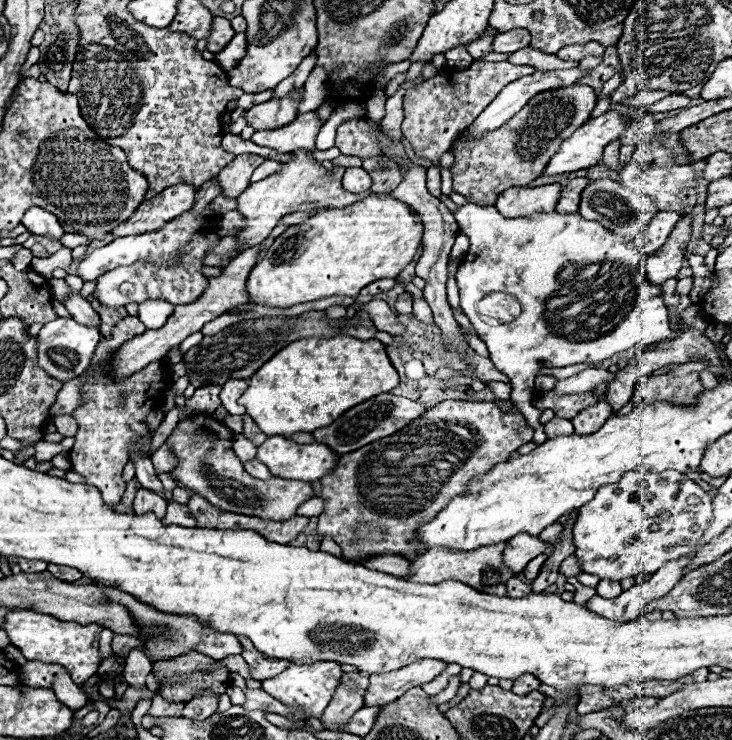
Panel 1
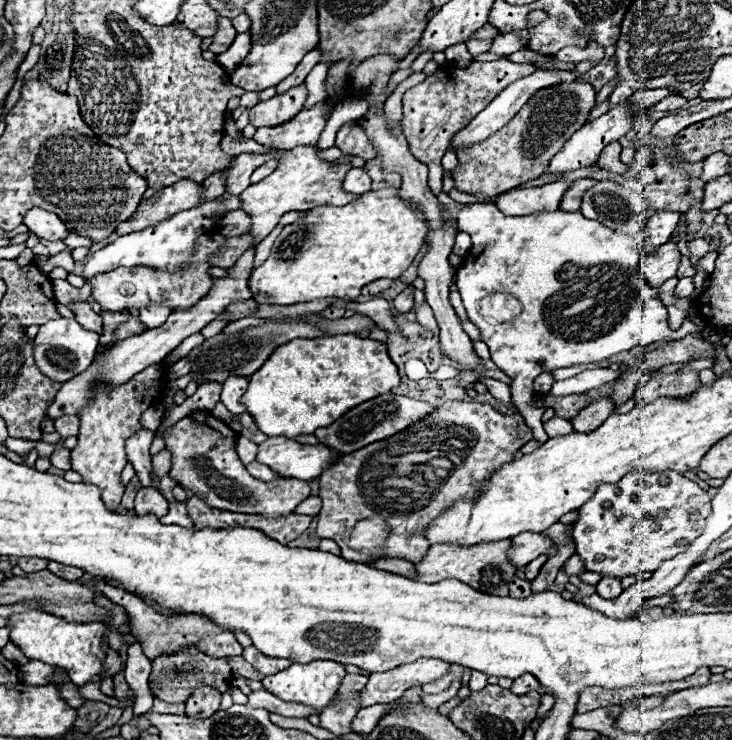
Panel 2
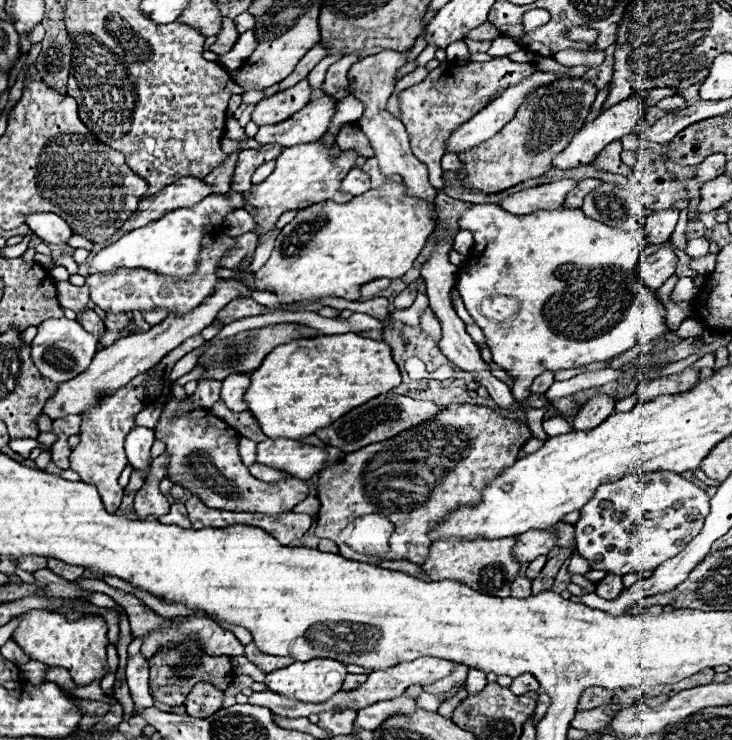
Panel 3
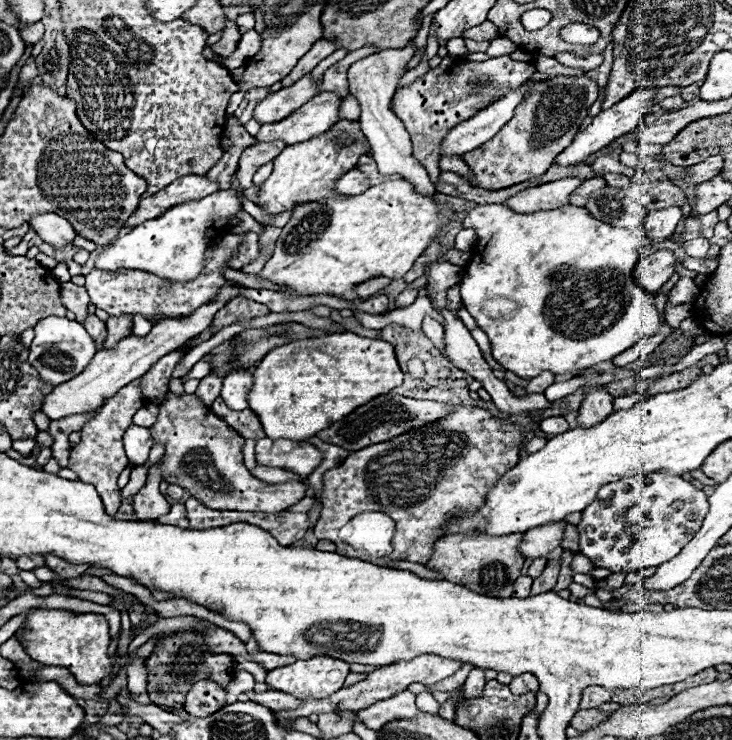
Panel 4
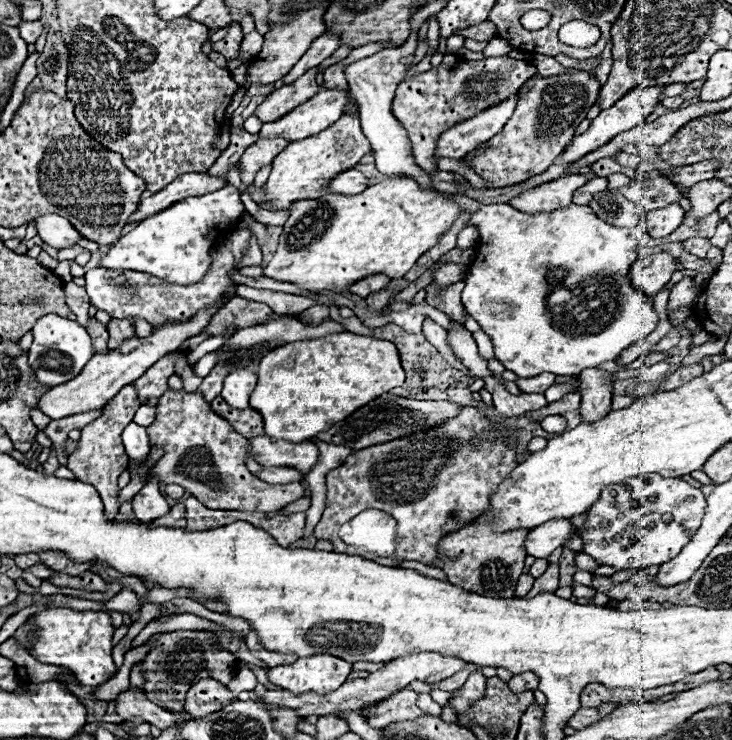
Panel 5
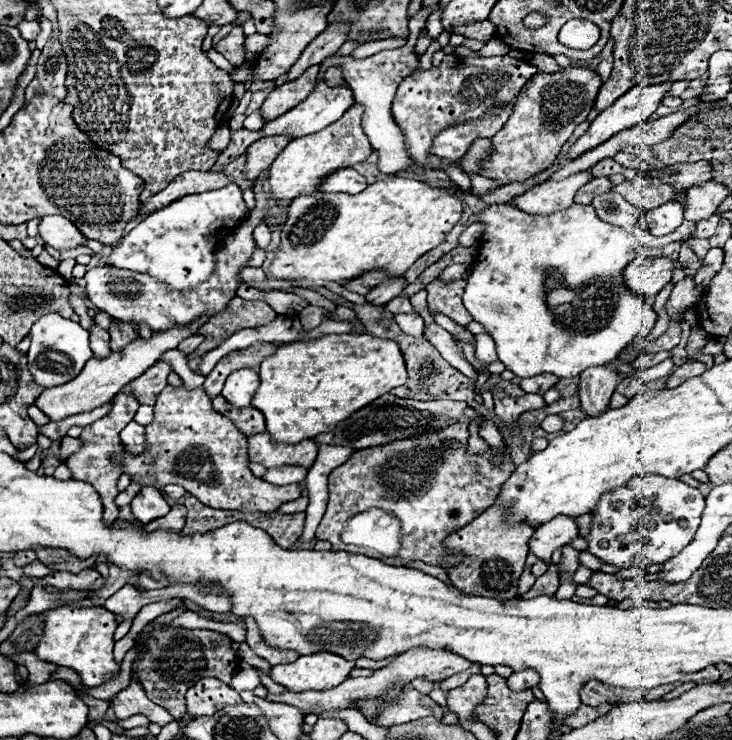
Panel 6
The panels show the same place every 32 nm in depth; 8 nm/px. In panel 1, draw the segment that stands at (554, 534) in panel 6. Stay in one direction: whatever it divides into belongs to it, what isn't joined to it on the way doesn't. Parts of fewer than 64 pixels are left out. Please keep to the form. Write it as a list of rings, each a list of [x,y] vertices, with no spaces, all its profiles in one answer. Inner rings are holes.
[[[530,534],[514,536],[508,542],[508,548],[504,548],[504,564],[512,568],[512,574],[518,574],[528,564],[528,560],[534,560],[546,548],[548,542],[542,542],[538,536],[530,536]]]

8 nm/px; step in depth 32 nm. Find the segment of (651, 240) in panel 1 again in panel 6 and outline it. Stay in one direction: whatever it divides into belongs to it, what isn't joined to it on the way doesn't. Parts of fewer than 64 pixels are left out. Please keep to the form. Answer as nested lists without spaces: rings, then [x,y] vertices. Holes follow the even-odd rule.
[[[668,202],[656,210],[646,212],[644,218],[648,222],[652,236],[666,236],[682,224],[682,214],[684,214],[684,208],[680,202]]]

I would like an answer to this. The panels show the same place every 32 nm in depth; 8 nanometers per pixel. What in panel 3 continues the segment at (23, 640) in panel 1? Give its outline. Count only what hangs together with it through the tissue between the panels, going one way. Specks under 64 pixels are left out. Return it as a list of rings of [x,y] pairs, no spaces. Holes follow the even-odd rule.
[[[30,610],[26,614],[14,616],[18,618],[18,628],[12,634],[12,640],[18,642],[18,646],[26,652],[28,658],[40,660],[48,666],[60,666],[66,668],[72,676],[72,680],[78,686],[86,686],[92,680],[104,678],[108,672],[106,668],[106,622],[100,616],[90,616],[82,620],[66,620],[66,616],[48,612],[48,610]]]

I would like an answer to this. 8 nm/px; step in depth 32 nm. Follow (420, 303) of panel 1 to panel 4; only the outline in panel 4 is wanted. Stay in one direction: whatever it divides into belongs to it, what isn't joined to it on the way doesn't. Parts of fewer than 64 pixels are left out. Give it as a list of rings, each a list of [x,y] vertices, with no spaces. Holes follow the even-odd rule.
[[[424,316],[422,332],[434,342],[434,346],[436,346],[438,350],[444,350],[444,346],[442,346],[442,340],[444,340],[444,328],[442,328],[440,322],[436,322],[436,320],[430,318],[430,316]]]

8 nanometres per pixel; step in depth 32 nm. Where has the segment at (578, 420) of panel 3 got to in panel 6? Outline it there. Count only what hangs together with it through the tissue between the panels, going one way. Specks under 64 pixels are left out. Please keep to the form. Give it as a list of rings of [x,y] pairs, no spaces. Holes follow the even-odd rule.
[[[604,366],[586,368],[580,374],[580,384],[578,384],[582,412],[586,416],[598,416],[600,412],[604,412],[604,408],[610,406],[612,392],[620,380],[622,378],[618,376],[618,370],[610,370]]]

